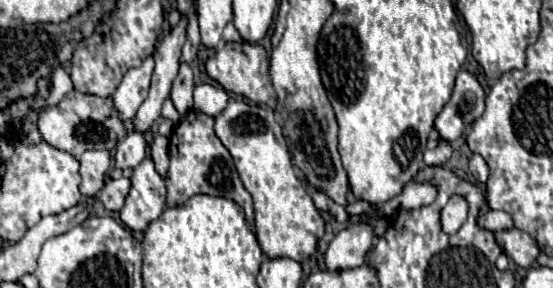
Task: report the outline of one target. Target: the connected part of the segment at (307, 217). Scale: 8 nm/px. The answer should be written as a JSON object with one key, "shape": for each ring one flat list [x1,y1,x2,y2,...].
{"shape":[[230,100,224,112,214,116,214,132,232,154,244,188,254,198,256,238,266,256,288,256,296,262,308,260,316,252,318,238,324,236,324,220,310,194,294,172,286,140,270,108,260,108,248,100]]}

